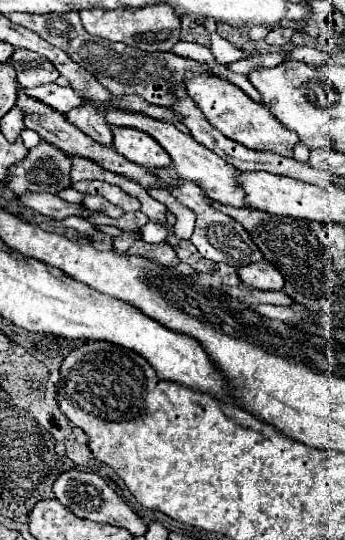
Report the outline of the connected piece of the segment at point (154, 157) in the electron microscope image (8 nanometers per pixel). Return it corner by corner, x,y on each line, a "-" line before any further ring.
114,127
114,149
116,153
124,155
128,161
148,167
148,169
160,169
160,167
170,167
170,155
154,141
150,135
128,129
128,127

